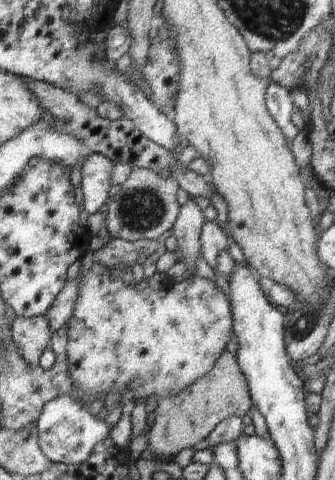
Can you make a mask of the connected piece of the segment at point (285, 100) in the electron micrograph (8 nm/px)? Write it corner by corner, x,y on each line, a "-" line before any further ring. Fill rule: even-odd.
269,83
266,89
265,100
267,112
271,115
271,118
275,121
288,143
291,143
300,133
291,121
294,113
294,99
291,91
276,83

